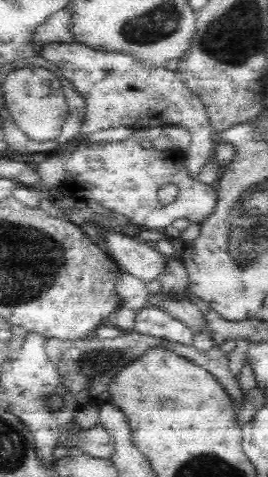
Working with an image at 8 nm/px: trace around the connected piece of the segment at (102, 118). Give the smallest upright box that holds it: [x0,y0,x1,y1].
[41,44,217,178]

